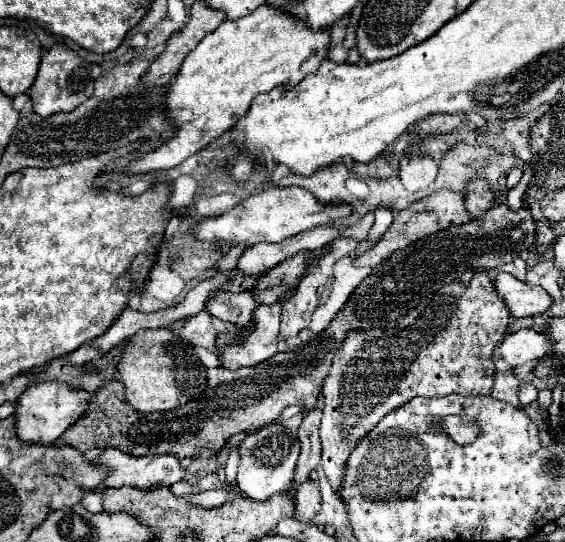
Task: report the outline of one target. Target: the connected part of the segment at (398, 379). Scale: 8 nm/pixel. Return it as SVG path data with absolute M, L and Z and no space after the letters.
M474 273L470 283L462 283L460 279L442 285L430 299L422 301L414 307L408 315L398 321L390 321L378 329L362 331L348 331L342 347L336 351L332 359L332 369L324 379L322 393L324 393L324 415L320 425L320 439L322 439L322 465L326 477L340 495L342 489L342 475L346 471L346 459L350 451L358 445L358 439L366 437L384 415L402 407L416 395L422 397L446 397L452 393L458 395L490 395L494 385L496 367L492 363L492 351L498 341L504 337L510 313L506 313L504 303L490 291L488 275Z

